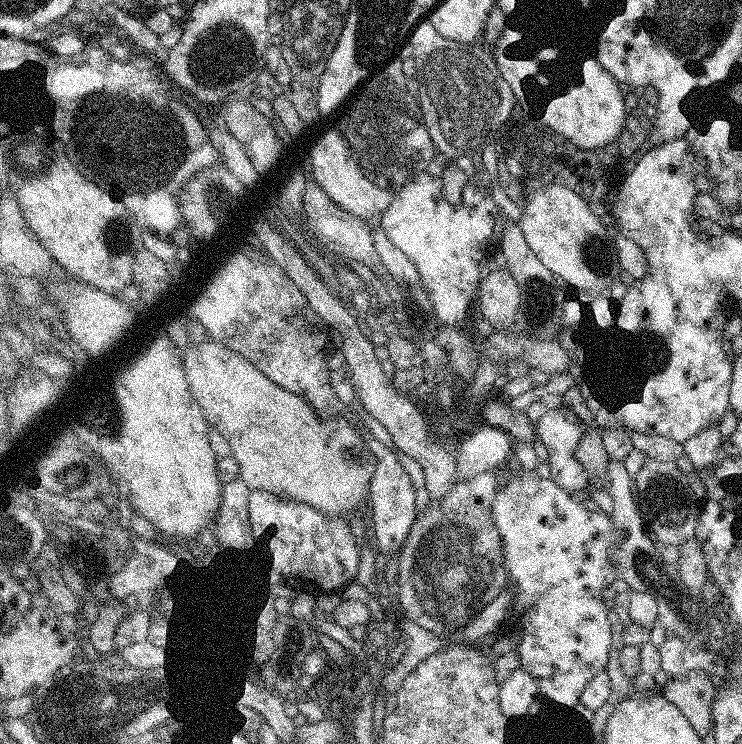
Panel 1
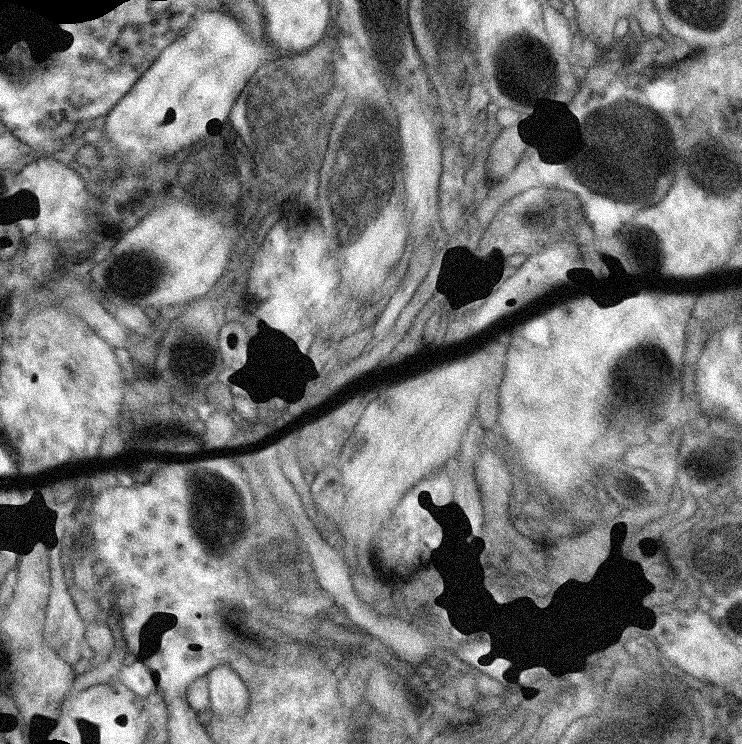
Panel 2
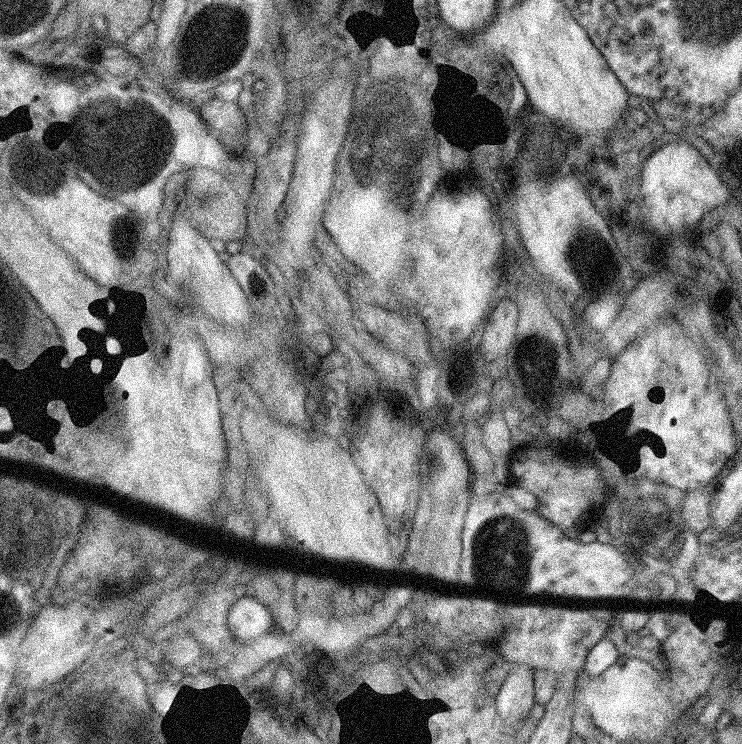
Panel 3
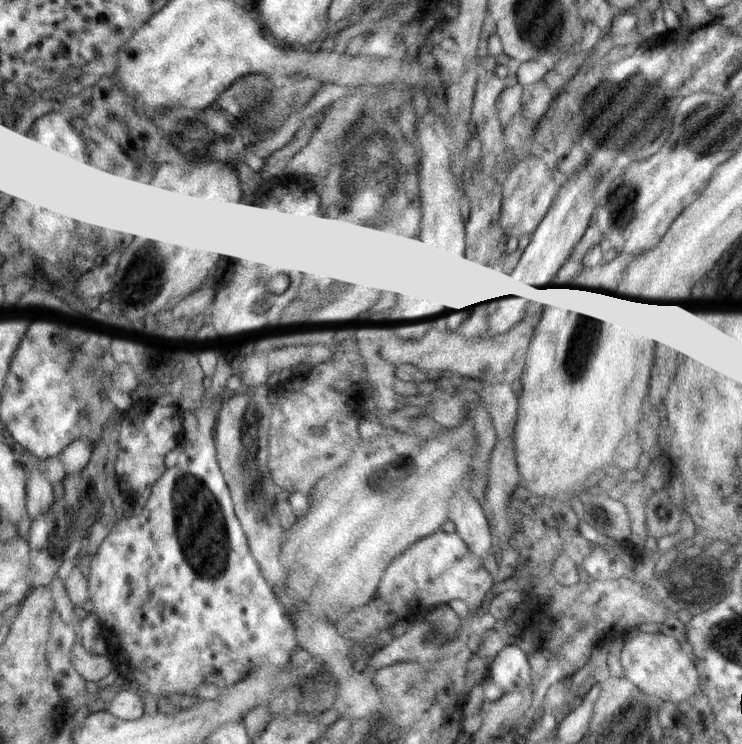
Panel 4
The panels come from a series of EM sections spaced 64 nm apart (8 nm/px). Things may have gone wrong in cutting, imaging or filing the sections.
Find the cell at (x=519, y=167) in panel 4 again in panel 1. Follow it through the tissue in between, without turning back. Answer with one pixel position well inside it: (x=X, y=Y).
(x=219, y=210)

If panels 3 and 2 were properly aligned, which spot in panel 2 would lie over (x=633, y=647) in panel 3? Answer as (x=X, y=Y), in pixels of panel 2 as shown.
(x=101, y=669)

